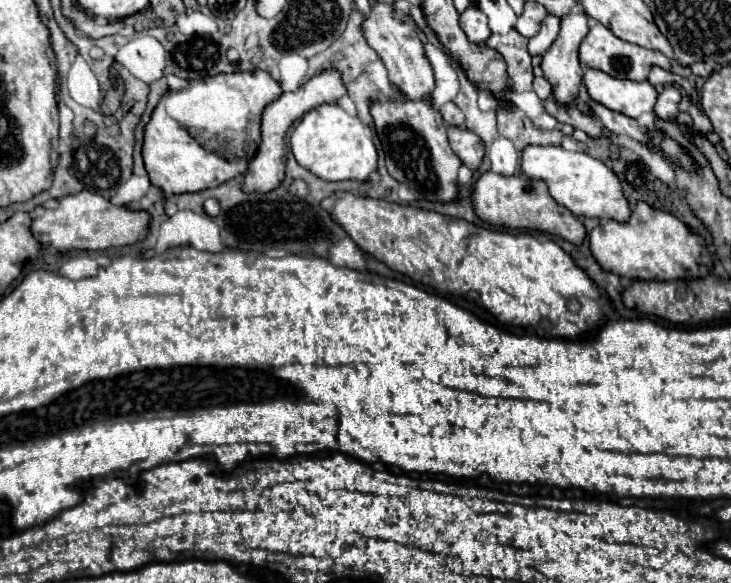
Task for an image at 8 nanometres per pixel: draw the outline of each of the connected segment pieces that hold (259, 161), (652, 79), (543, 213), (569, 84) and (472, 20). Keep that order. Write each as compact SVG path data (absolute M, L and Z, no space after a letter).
M326 70L314 78L310 78L306 84L302 84L296 92L284 92L278 100L268 104L268 108L262 114L262 142L258 146L258 154L248 166L248 172L244 174L244 190L246 192L270 192L272 188L278 188L284 180L284 166L286 166L286 152L284 152L284 138L286 130L302 118L308 110L326 104L336 102L346 94L346 88L342 84L342 78L336 70Z
M656 66L652 68L652 72L648 76L648 82L652 86L660 86L660 84L678 84L678 86L682 86L684 84L684 80L680 76L672 74L672 72L666 72L662 68L656 68Z
M484 172L472 186L472 204L476 216L494 226L506 226L512 230L538 230L562 236L576 246L580 246L586 236L582 222L566 208L560 208L560 204L556 204L552 196L548 196L546 184L540 180L528 180L528 176L524 174L500 176L496 172Z
M572 12L568 16L562 18L562 26L560 26L560 34L556 38L556 42L552 44L552 48L542 56L542 72L544 78L550 82L552 86L552 100L560 106L568 106L572 104L580 94L582 94L582 66L578 62L578 46L580 40L588 34L588 18L584 16L584 12Z
M470 6L464 14L460 14L460 28L466 32L468 40L476 44L484 44L492 34L488 28L488 18L480 12L478 6Z

